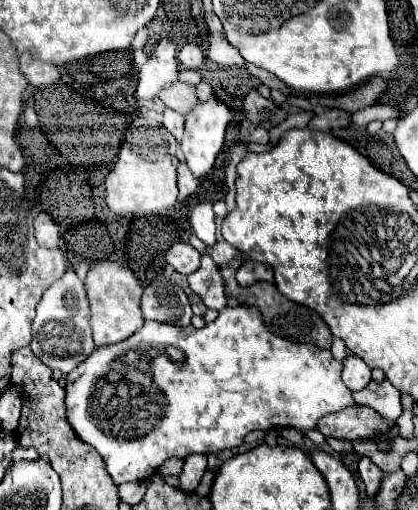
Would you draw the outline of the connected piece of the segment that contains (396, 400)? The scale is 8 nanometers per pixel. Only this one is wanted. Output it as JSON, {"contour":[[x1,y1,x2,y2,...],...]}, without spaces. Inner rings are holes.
{"contour":[[372,381,362,391,354,391,352,397,354,397,354,401,358,405,372,407,374,411,378,411,382,417,386,417,392,423,396,423,396,419,402,413,400,393,398,393,398,389,394,385,390,385,390,381,384,381,380,385,376,381]]}

